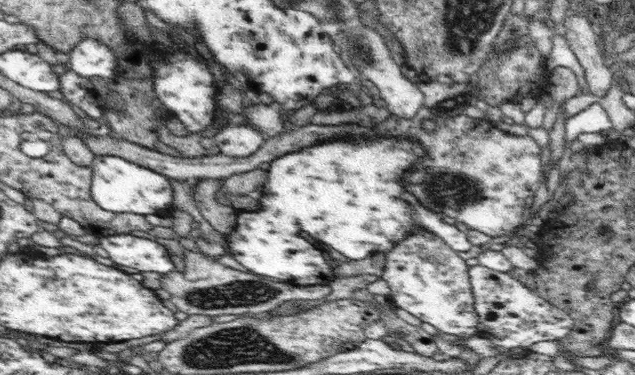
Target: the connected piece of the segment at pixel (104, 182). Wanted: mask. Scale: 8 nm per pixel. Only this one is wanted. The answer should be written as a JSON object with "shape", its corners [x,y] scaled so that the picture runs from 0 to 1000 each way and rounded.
{"shape":[[[150,413],[145,437],[143,520],[156,552],[180,568],[269,576],[274,549],[266,475],[187,416]]]}

